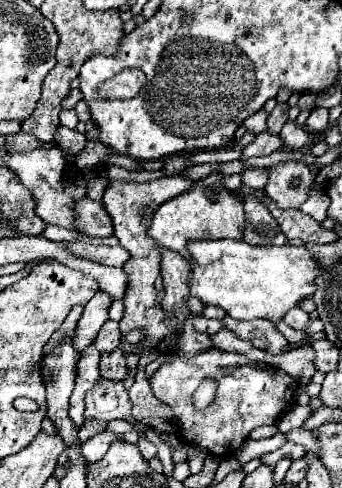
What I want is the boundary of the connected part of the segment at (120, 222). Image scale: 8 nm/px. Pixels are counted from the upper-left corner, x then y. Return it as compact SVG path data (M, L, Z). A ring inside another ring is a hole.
M179 175L161 177L161 179L155 179L149 183L113 179L107 183L105 193L103 193L103 205L107 207L107 213L113 219L115 237L131 255L129 261L125 263L125 273L127 273L127 289L125 289L125 297L123 297L125 315L119 321L119 325L121 325L121 333L127 333L127 331L137 329L137 327L145 329L147 337L139 343L141 347L137 351L143 351L145 347L153 347L165 337L175 337L179 333L179 327L181 327L180 322L172 313L167 313L169 316L165 321L163 309L157 307L157 292L154 283L160 275L161 255L159 255L157 243L147 235L147 227L149 227L149 217L157 205L161 205L163 201L167 201L175 195L185 193L191 185L193 185L193 181L183 179ZM147 304L148 306L145 306Z

